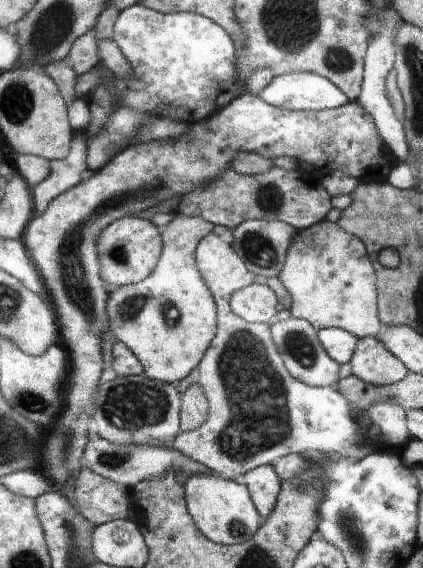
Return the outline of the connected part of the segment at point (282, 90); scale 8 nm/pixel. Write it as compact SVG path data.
M291 72L275 76L256 97L277 108L311 112L349 103L349 98L339 87L320 74L310 72Z

